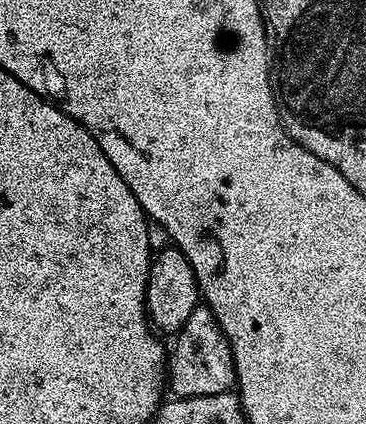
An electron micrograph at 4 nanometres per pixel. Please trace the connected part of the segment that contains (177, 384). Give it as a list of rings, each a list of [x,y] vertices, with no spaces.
[[[198,305],[191,317],[187,317],[176,339],[178,347],[174,351],[172,348],[167,355],[167,387],[173,390],[176,398],[190,399],[234,390],[237,374],[233,368],[233,354],[209,307]]]

